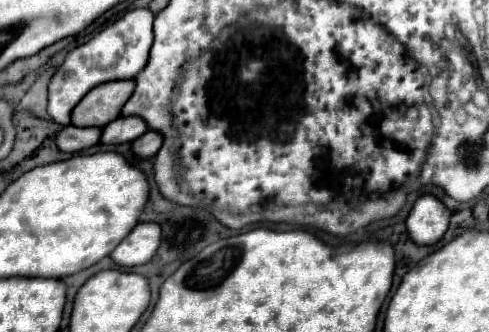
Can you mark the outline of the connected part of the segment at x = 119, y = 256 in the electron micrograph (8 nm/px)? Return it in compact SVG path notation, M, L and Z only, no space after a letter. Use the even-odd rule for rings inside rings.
M138 223L122 243L110 253L110 259L120 267L136 267L148 263L160 245L160 227L156 223Z

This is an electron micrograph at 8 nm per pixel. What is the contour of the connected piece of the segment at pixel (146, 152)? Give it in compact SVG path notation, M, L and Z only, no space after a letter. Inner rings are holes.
M146 131L140 139L132 141L130 151L140 159L150 159L150 157L154 157L158 153L160 147L162 147L162 135Z

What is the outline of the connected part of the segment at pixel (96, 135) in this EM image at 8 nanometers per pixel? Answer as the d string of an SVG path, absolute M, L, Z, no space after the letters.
M68 125L56 133L56 145L62 153L78 153L78 151L90 149L98 141L100 141L100 129L96 127L80 129L80 127Z

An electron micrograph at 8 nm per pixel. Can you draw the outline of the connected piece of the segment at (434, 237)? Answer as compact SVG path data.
M424 195L414 203L406 227L416 245L434 245L446 233L448 221L450 211L436 197Z

